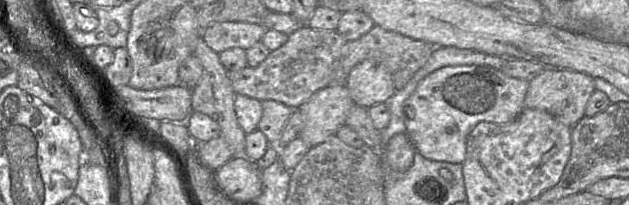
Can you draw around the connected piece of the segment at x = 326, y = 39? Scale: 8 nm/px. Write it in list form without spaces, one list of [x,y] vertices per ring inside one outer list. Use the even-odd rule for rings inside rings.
[[[301,25],[289,35],[284,45],[270,52],[260,65],[228,72],[228,77],[235,93],[259,101],[274,100],[298,109],[314,93],[331,83],[333,63],[345,43],[346,40],[336,30],[317,30]]]

